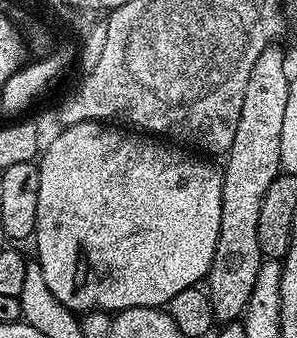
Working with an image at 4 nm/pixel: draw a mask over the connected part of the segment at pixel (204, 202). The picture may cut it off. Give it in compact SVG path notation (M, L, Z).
M82 122L72 126L63 126L60 134L48 146L46 143L42 147L41 157L37 162L41 188L37 192L37 224L33 235L34 257L41 264L41 276L45 276L45 284L49 284L49 292L53 292L53 296L57 296L62 306L72 312L88 310L118 312L142 306L166 307L167 303L173 300L173 296L177 296L177 292L190 286L198 287L206 279L213 260L213 252L217 248L217 232L221 232L222 169L211 163L214 161L203 156L196 156L178 145L156 140L154 137L144 136L139 132L126 134L118 128L123 129L118 125L102 122Z

